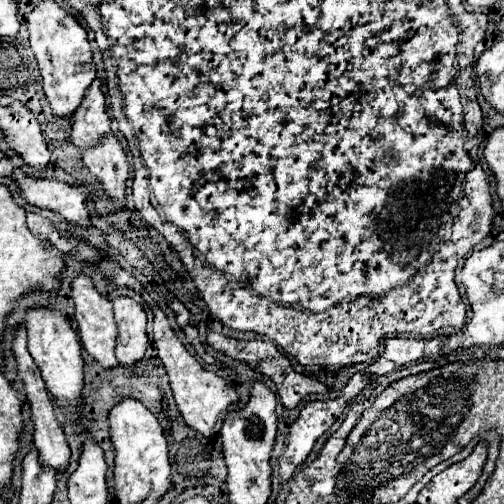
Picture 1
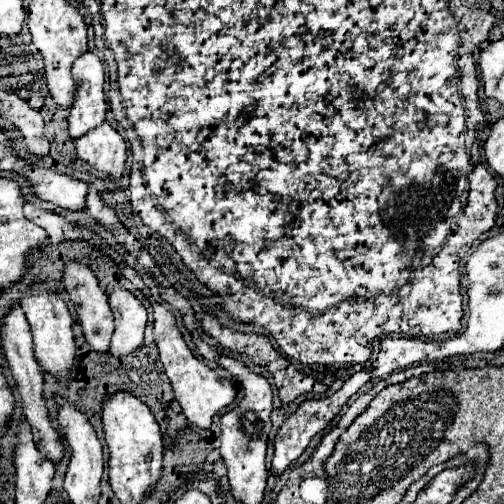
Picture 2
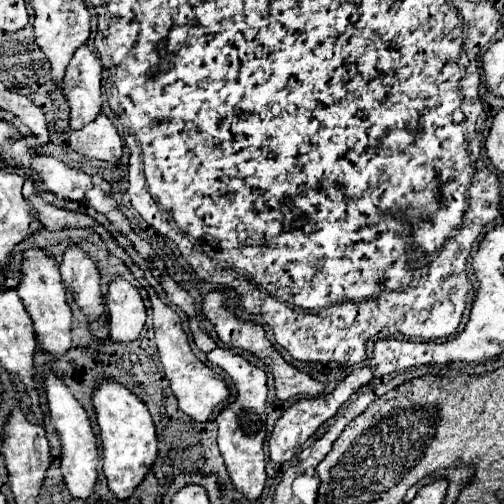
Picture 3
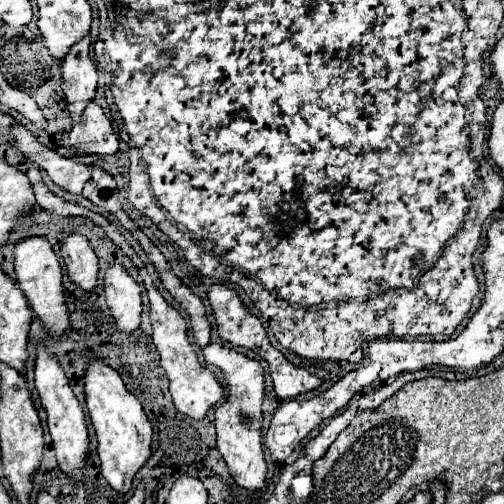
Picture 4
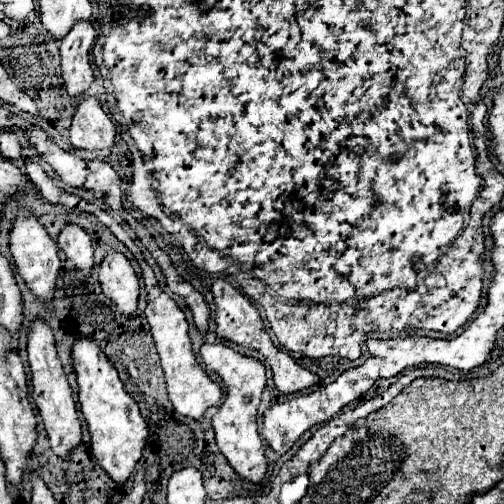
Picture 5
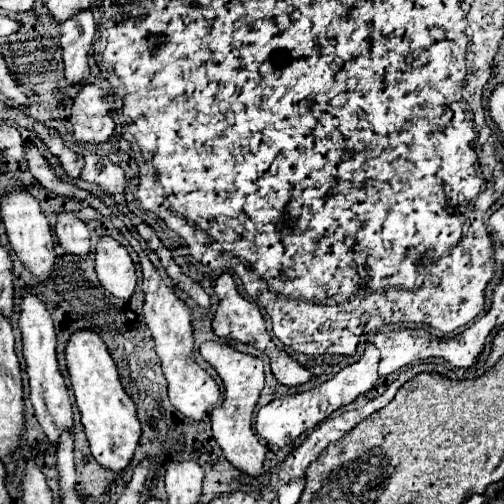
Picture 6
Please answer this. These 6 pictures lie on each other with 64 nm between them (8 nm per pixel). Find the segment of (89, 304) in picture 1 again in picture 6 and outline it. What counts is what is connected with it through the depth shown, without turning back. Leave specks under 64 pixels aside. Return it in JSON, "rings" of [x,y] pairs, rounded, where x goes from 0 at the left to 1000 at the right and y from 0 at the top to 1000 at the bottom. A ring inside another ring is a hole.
{"rings":[[[119,421],[111,440],[111,472],[131,500],[171,508],[179,500],[175,444],[159,437],[147,421]]]}

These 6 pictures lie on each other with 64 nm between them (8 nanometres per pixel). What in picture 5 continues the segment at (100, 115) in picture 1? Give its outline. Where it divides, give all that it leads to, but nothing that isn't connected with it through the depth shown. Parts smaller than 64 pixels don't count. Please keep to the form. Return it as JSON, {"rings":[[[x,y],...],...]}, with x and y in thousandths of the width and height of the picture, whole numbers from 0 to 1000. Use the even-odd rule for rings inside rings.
{"rings":[[[159,40],[139,56],[127,79],[119,79],[123,83],[119,87],[123,155],[143,194],[155,187],[167,187],[187,159],[187,147],[179,135],[179,111],[175,111],[187,87],[187,75],[190,75],[190,60],[183,44]]]}

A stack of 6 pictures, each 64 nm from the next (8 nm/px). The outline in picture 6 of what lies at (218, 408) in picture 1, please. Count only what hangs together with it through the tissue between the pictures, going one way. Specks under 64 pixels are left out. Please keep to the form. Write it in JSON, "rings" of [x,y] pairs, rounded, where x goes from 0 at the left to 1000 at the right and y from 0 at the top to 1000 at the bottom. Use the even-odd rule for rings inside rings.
{"rings":[[[278,500],[278,528],[286,540],[282,579],[286,579],[286,631],[310,679],[310,702],[321,718],[325,746],[333,754],[333,786],[341,806],[361,817],[369,829],[401,833],[421,806],[429,806],[437,790],[433,762],[417,750],[417,742],[389,722],[385,710],[385,659],[381,659],[381,615],[365,603],[321,556],[290,500]]]}

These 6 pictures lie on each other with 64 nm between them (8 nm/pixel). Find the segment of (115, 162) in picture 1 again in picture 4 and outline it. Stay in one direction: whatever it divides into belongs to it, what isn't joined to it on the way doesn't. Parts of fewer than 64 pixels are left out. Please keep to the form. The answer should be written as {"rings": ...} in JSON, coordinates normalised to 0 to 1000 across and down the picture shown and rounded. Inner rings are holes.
{"rings":[[[179,202],[159,242],[139,258],[139,286],[155,306],[226,306],[234,298],[234,270],[206,218]]]}

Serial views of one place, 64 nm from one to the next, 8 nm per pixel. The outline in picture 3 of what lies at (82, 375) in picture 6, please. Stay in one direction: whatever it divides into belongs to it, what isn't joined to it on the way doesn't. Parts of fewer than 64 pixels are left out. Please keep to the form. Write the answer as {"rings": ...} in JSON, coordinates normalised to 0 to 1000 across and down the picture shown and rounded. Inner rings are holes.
{"rings":[[[226,750],[190,754],[190,770],[183,782],[183,806],[190,817],[190,837],[198,849],[202,873],[202,933],[214,952],[214,968],[238,988],[250,992],[266,968],[282,956],[294,929],[313,905],[310,885],[310,849],[294,810],[274,794],[254,770],[246,770]]]}

